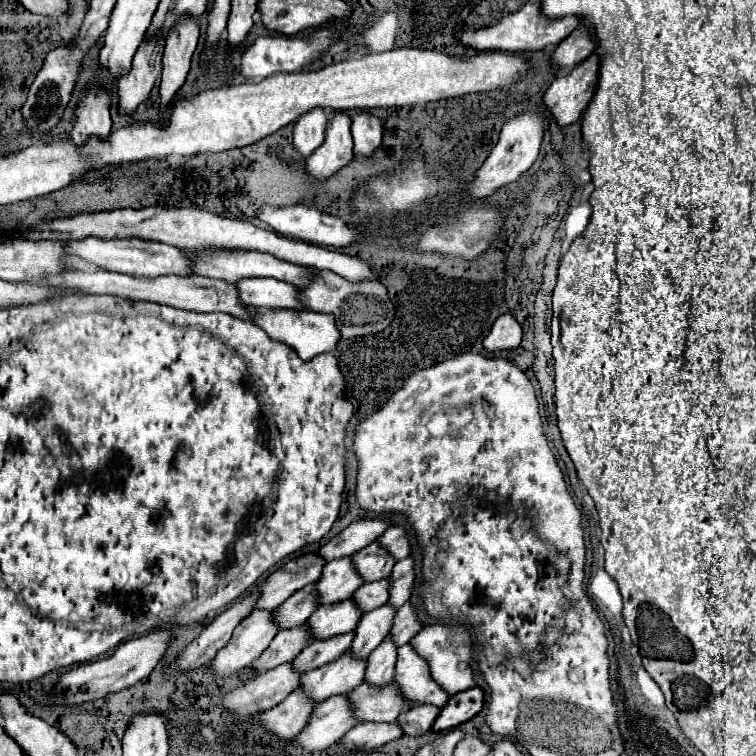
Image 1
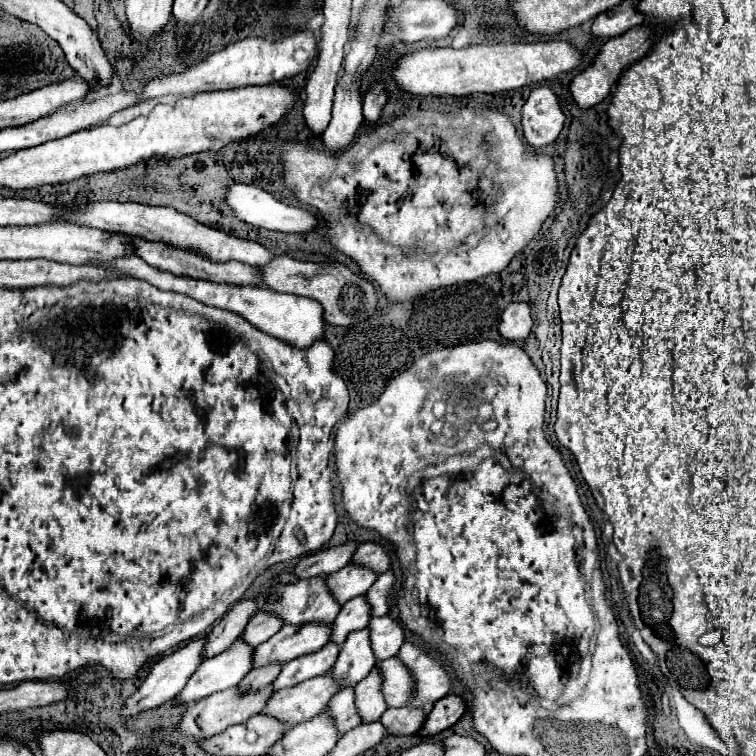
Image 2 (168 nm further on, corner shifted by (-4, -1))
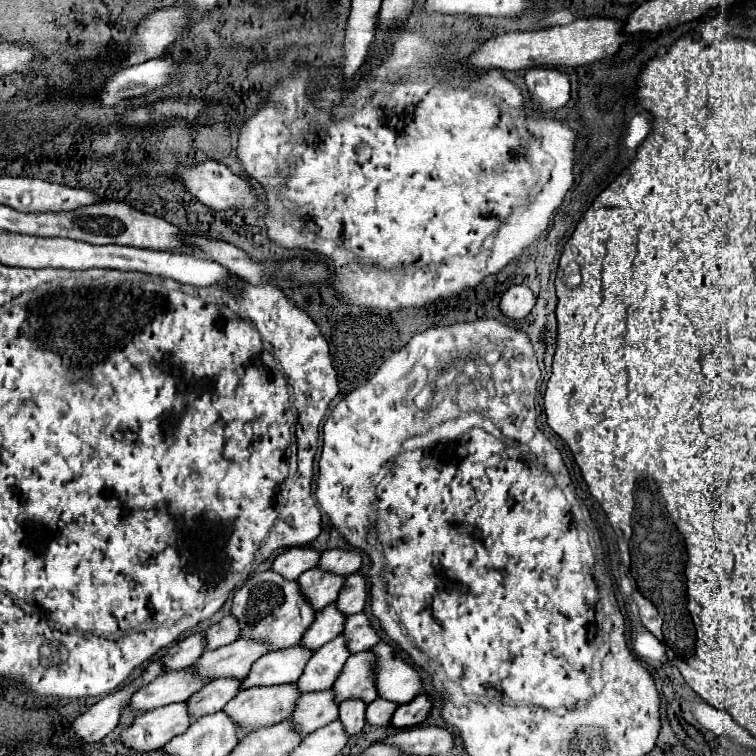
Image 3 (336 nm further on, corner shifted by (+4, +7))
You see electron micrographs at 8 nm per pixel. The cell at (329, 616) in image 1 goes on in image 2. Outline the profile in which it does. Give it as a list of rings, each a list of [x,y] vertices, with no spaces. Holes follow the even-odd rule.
[[[304,624],[304,628],[282,626],[270,640],[266,640],[264,644],[254,648],[252,662],[254,662],[254,668],[262,668],[268,664],[276,664],[276,662],[288,662],[296,656],[312,654],[312,652],[320,650],[324,644],[328,644],[328,640],[330,640],[330,626],[324,628],[324,624]]]

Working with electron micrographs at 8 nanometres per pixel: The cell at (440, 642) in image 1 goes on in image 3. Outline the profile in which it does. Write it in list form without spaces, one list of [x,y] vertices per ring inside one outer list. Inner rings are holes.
[[[378,642],[372,652],[376,654],[376,688],[380,696],[392,696],[386,700],[408,704],[422,692],[420,672],[402,660],[388,642]]]

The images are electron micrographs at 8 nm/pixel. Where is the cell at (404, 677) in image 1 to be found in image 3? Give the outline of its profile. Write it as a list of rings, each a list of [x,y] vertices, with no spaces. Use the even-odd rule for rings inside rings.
[[[360,652],[352,654],[348,662],[344,664],[342,674],[334,682],[334,694],[336,702],[348,700],[348,698],[360,698],[364,702],[372,702],[378,698],[376,692],[376,656],[374,652]]]

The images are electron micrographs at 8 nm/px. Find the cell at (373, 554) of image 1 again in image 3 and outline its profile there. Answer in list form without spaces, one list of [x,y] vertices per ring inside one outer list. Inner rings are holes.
[[[312,568],[298,578],[298,584],[302,594],[314,606],[314,610],[322,610],[324,606],[336,602],[336,596],[340,594],[340,586],[344,586],[344,580],[344,576],[318,572],[318,568]]]

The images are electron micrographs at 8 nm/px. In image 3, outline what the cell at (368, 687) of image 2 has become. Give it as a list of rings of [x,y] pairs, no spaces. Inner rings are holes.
[[[344,700],[344,704],[340,704],[340,720],[350,736],[358,734],[366,724],[366,702],[364,700]]]

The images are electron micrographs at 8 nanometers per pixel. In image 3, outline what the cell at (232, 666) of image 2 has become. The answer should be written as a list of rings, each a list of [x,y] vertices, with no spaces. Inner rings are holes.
[[[186,668],[182,672],[166,672],[164,676],[156,678],[152,684],[146,684],[140,688],[132,700],[130,706],[138,712],[154,710],[158,706],[168,706],[174,702],[186,702],[188,696],[200,692],[202,686],[210,684],[212,678],[196,680],[196,672],[192,668]]]

